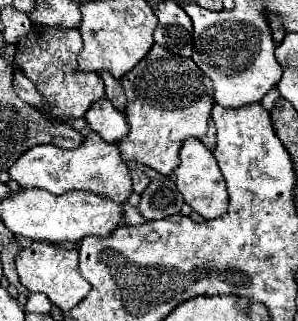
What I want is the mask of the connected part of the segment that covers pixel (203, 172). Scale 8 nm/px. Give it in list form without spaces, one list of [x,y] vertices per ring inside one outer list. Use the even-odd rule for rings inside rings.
[[[186,139],[180,147],[180,165],[174,169],[176,175],[176,187],[180,189],[180,193],[184,195],[184,201],[192,207],[192,211],[196,211],[198,215],[202,215],[204,219],[216,219],[220,215],[226,213],[226,205],[228,205],[228,193],[224,187],[224,177],[220,173],[220,167],[212,155],[210,149],[206,149],[200,139]]]

